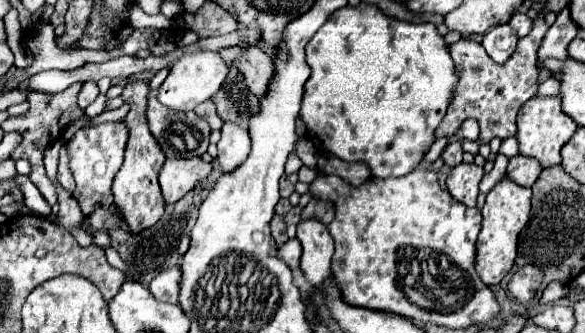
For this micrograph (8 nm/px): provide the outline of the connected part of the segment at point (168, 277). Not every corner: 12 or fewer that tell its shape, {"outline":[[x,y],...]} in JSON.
{"outline":[[180,269],[154,277],[148,287],[158,301],[178,303]]}

